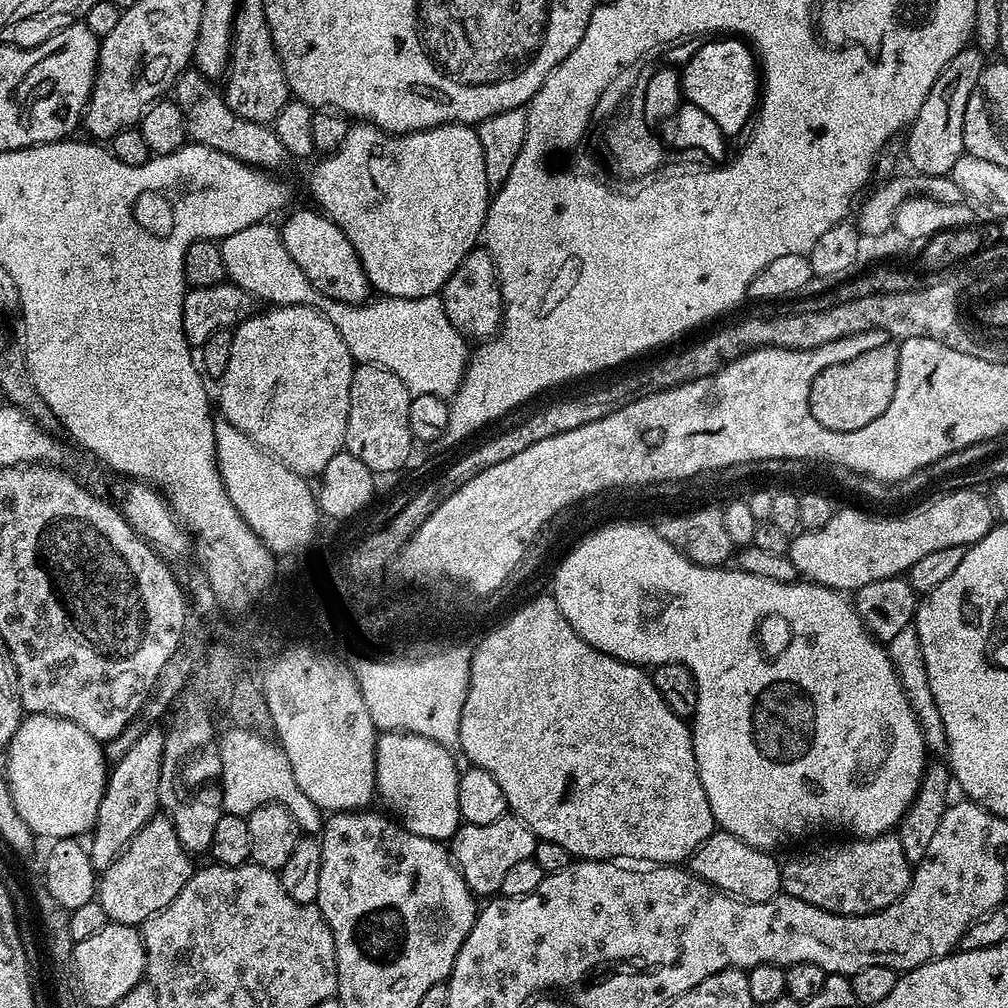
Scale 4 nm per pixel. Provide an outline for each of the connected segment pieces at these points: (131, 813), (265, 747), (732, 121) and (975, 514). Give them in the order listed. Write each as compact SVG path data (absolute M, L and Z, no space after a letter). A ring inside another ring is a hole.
M148 728L128 749L117 764L111 765L108 785L98 808L96 826L90 833L90 855L96 869L109 868L118 857L128 849L128 844L152 821L160 808L158 782L164 776L163 746L165 729Z
M228 728L229 732L219 741L222 756L220 783L224 789L224 812L248 817L263 804L284 804L292 811L301 829L308 834L316 834L322 828L322 810L298 786L292 768L288 764L279 743L268 741L267 735L250 729Z
M714 38L702 45L681 71L681 91L685 101L701 108L714 119L726 136L740 133L753 119L760 100L760 68L753 49L741 39Z
M970 487L946 492L945 496L940 496L937 500L928 500L905 516L867 516L866 513L855 512L852 508L846 509L845 512L844 509L837 511L836 516L830 518L830 522L826 522L826 526L813 532L801 531L791 541L787 556L792 559L801 577L845 594L866 586L866 582L878 582L891 576L904 576L907 568L914 567L919 560L924 560L927 556L942 551L943 548L963 549L965 546L977 544L994 527L993 501L989 497L987 500L980 490Z

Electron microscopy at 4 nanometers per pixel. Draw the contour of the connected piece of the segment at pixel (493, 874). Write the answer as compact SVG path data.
M505 814L498 822L489 824L461 823L450 841L450 851L456 867L464 875L468 888L480 898L497 895L506 879L506 873L517 863L531 860L536 855L537 836L515 814Z

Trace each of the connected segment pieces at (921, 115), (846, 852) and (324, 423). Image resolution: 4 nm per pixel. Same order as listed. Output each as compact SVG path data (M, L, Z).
M975 46L963 50L951 60L938 74L938 82L930 86L930 94L926 94L926 102L922 102L922 110L918 110L907 129L908 160L921 176L946 176L964 151L964 123L966 122L966 102L970 102L970 94L974 94L974 86L978 82L978 74L982 74L986 63L985 53Z
M899 835L844 838L841 844L824 844L780 865L783 895L802 898L827 912L865 916L893 904L912 883L913 865L908 863Z
M286 304L283 306L272 306L269 312L257 311L247 320L236 325L232 332L232 345L230 346L230 366L226 366L226 374L219 377L220 404L218 400L218 412L223 419L228 420L235 428L242 430L265 452L272 453L276 459L282 461L287 468L294 469L305 478L319 477L330 458L338 454L344 448L344 435L348 429L348 415L350 414L350 382L352 381L352 370L354 361L346 342L342 342L342 334L324 317L320 309L313 308L307 304Z

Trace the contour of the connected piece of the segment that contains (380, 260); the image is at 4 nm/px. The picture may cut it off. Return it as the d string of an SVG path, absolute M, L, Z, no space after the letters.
M360 122L349 127L339 149L325 155L323 159L321 164L316 164L312 168L312 196L320 203L319 211L333 220L344 231L346 238L350 238L366 270L371 287L378 288L381 297L422 298L437 295L443 289L444 283L454 274L454 270L462 266L462 258L466 258L466 254L470 254L473 248L481 243L484 219L488 217L490 185L486 178L486 158L482 158L482 142L478 138L475 127L466 124L439 124L437 128L427 128L424 132L389 134L371 122Z

